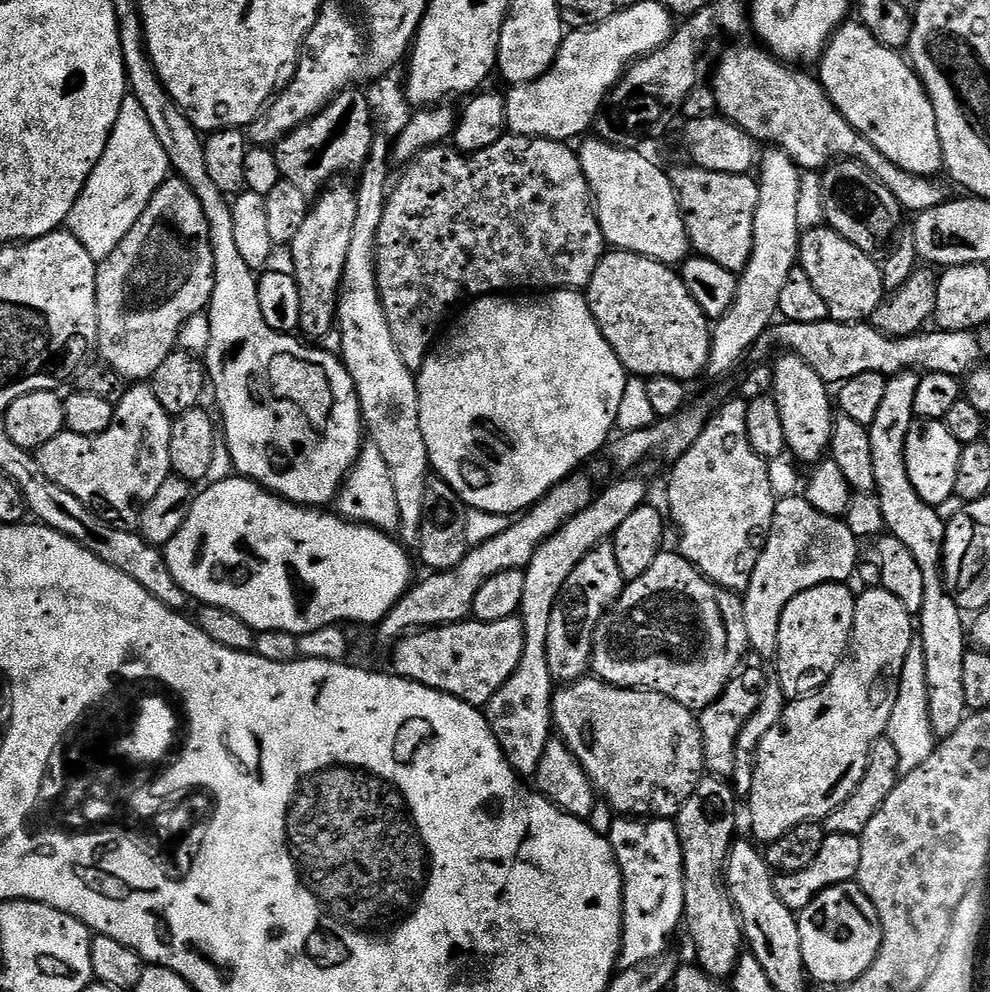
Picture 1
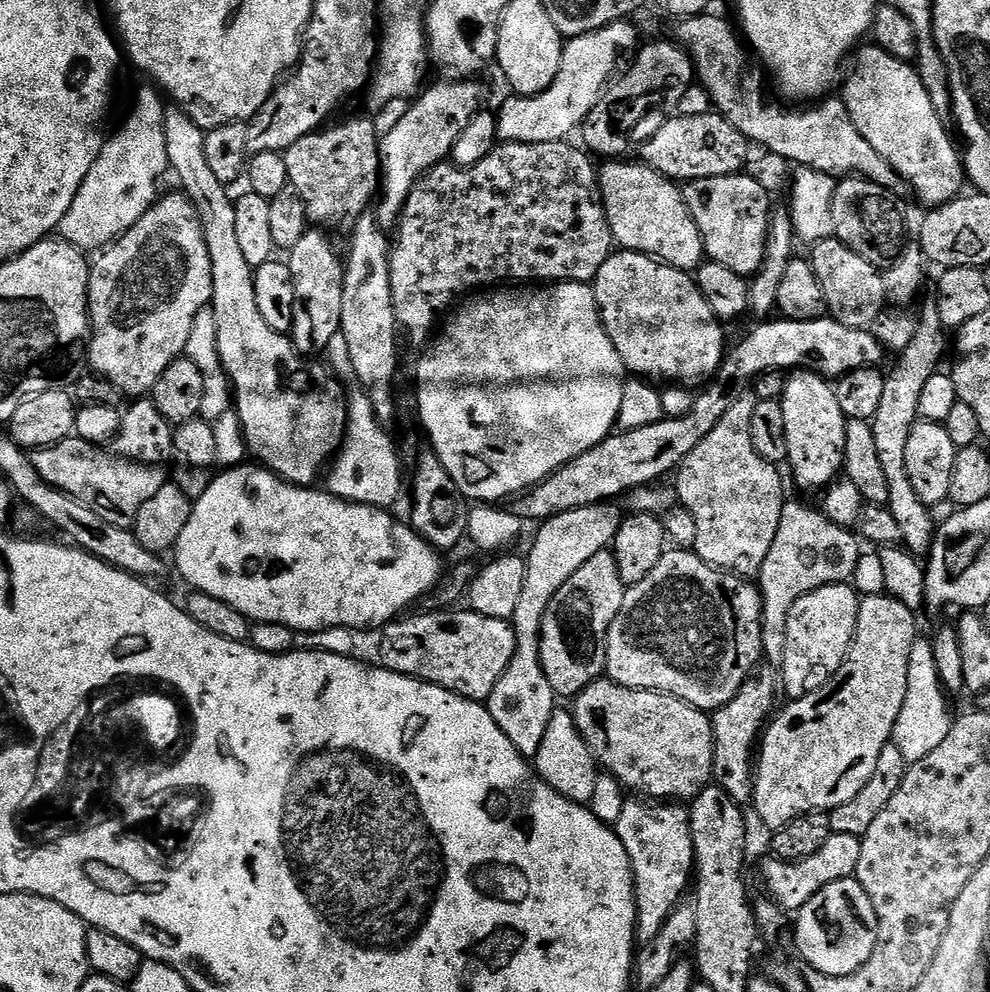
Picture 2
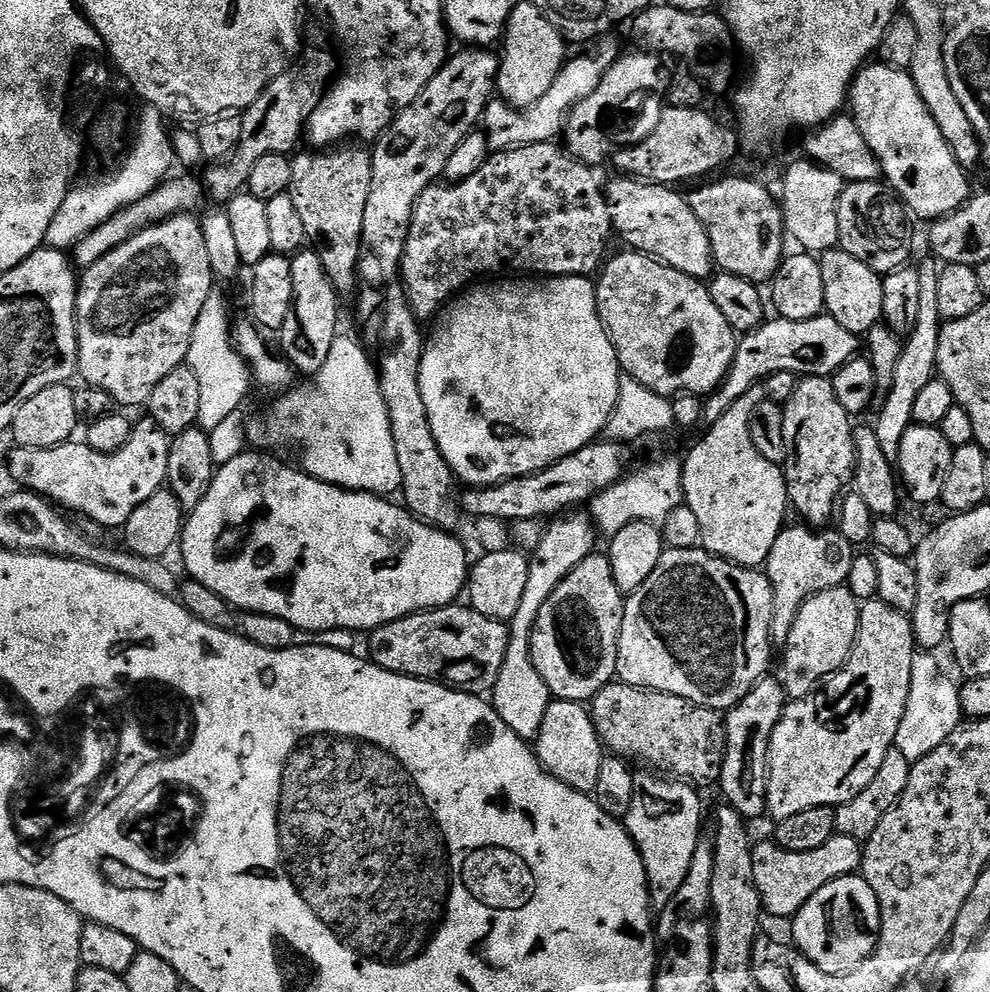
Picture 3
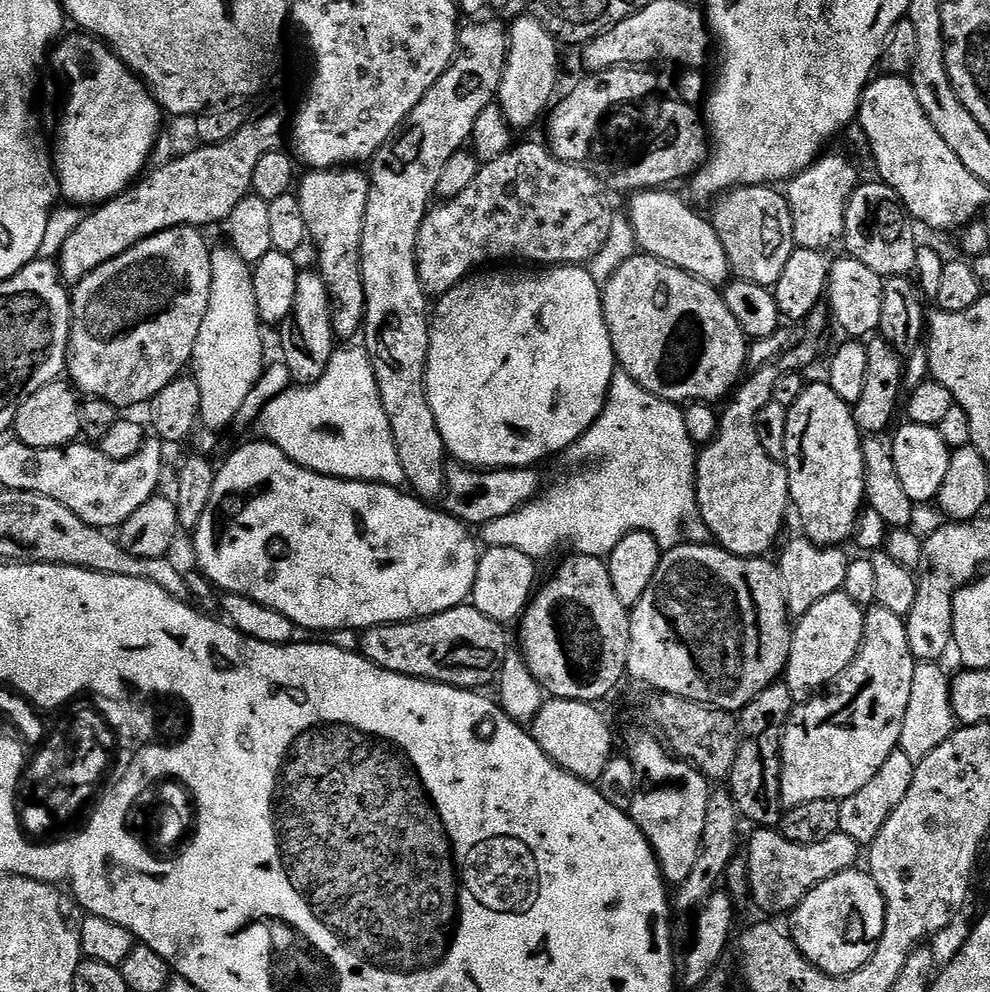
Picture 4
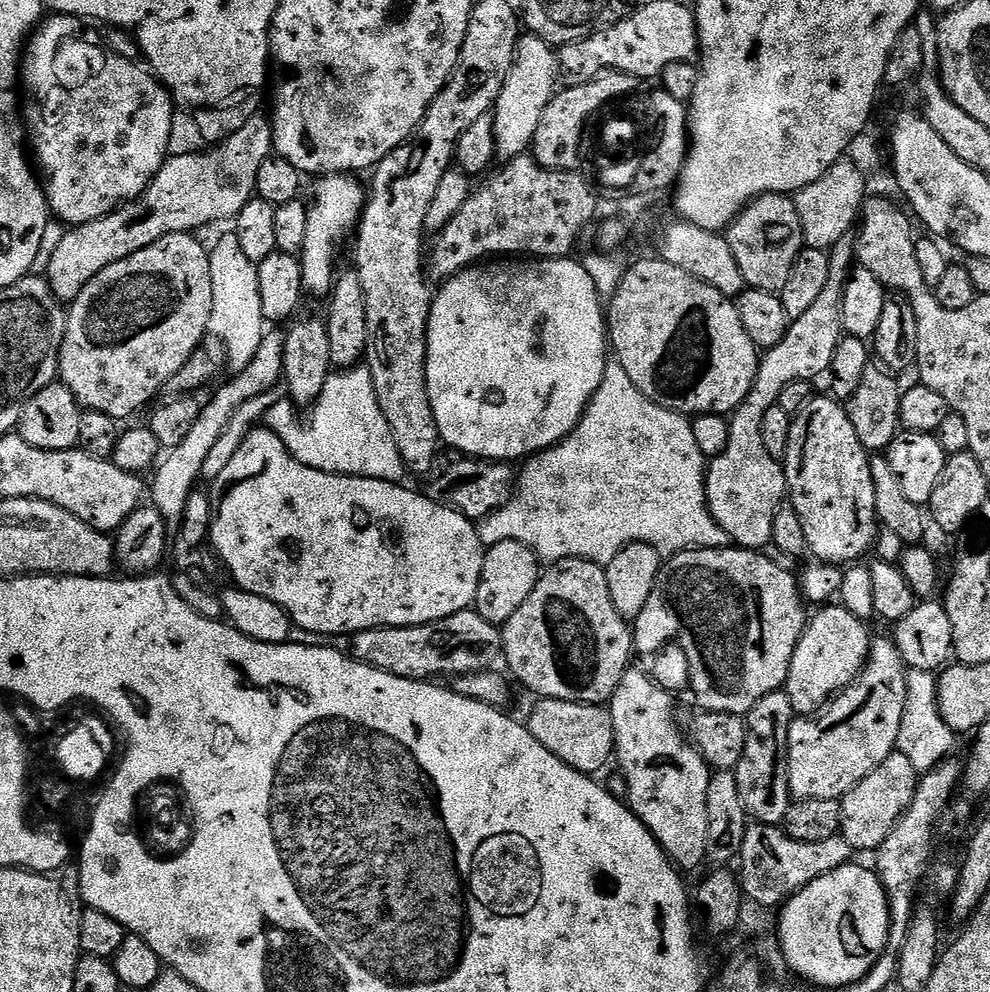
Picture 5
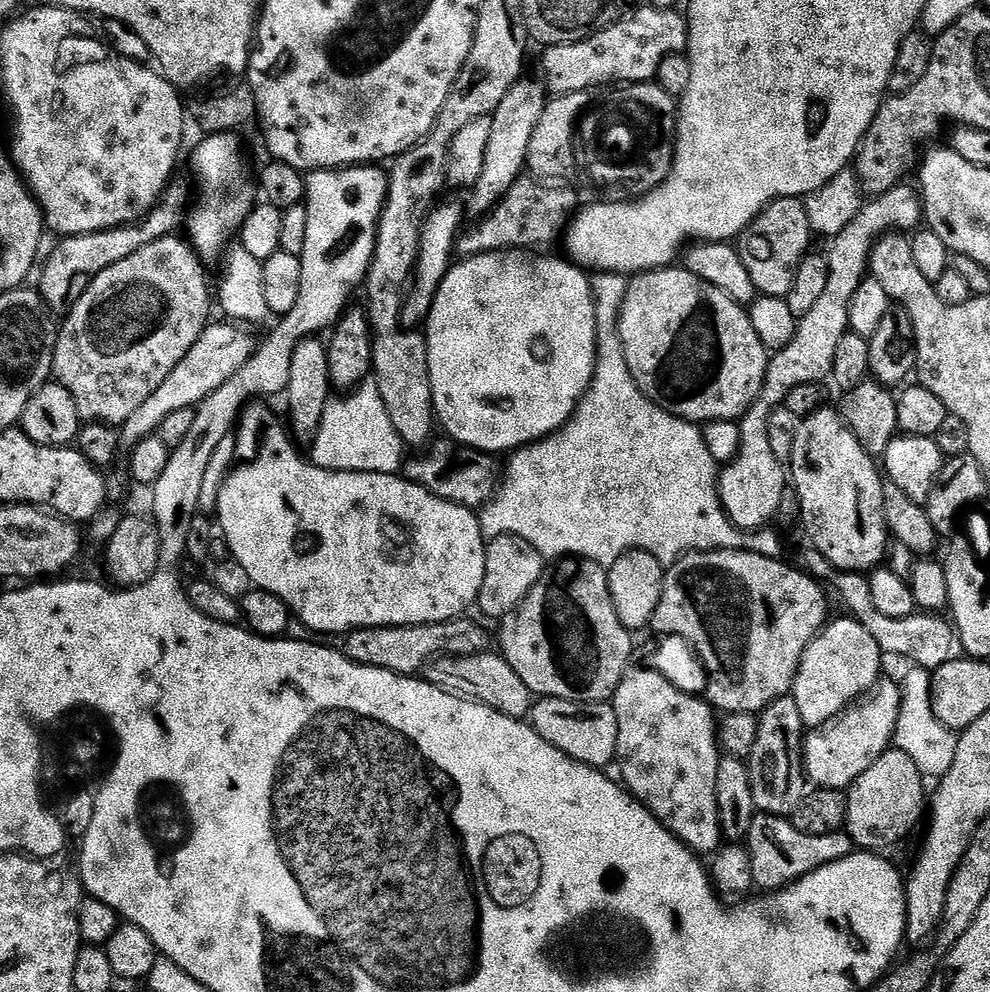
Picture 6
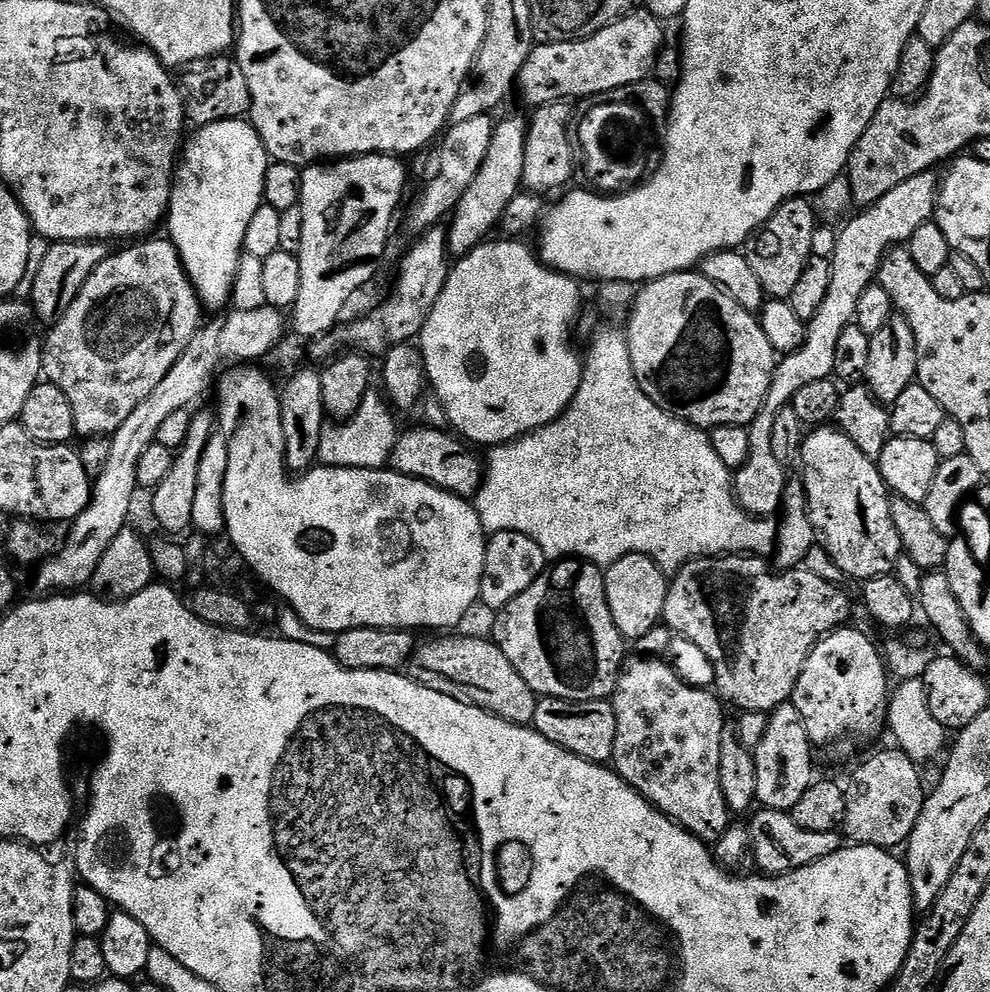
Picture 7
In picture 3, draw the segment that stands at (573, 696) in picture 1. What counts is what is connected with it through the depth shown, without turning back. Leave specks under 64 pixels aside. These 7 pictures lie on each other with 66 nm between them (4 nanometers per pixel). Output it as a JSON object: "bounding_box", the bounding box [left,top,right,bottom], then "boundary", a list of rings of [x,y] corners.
{"bounding_box":[590,682,726,786],"boundary":[[[621,682],[606,685],[598,695],[592,697],[590,711],[600,740],[613,757],[619,757],[627,762],[641,760],[644,763],[641,765],[652,770],[664,767],[668,771],[665,773],[696,786],[701,786],[700,784],[715,785],[719,781],[722,774],[722,762],[726,754],[724,716],[719,711],[696,707],[686,698],[676,697],[674,694],[632,688]]]}

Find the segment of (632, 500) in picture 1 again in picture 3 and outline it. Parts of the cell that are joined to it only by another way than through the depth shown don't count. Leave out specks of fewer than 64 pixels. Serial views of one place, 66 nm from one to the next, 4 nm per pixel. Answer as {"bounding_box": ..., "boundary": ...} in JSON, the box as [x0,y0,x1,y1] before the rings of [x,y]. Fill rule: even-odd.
{"bounding_box":[490,514,597,742],"boundary":[[[568,514],[563,518],[556,518],[547,529],[543,529],[540,544],[531,549],[528,565],[530,575],[526,581],[526,590],[522,594],[522,603],[518,606],[518,611],[514,618],[507,621],[508,625],[508,649],[506,658],[502,662],[502,670],[498,670],[498,682],[490,693],[490,703],[492,709],[518,734],[518,738],[532,742],[535,741],[538,730],[542,730],[542,718],[546,718],[546,710],[552,703],[554,697],[552,691],[542,682],[542,674],[534,670],[534,658],[532,657],[532,631],[534,622],[542,610],[542,605],[554,590],[588,556],[597,551],[596,540],[593,529],[589,521],[584,520],[580,514]],[[565,519],[565,520],[564,520]],[[589,528],[589,529],[588,529]],[[593,536],[593,537],[592,537]]]}

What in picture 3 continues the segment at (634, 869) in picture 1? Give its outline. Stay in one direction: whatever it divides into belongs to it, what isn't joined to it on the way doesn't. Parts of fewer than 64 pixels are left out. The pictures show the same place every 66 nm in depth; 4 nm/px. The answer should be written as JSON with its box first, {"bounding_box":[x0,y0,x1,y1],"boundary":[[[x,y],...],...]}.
{"bounding_box":[622,771,704,910],"boundary":[[[640,771],[644,772],[635,773],[633,801],[630,802],[629,812],[622,823],[628,829],[636,849],[642,854],[652,906],[659,910],[667,908],[670,898],[678,894],[678,886],[686,882],[686,873],[690,871],[694,850],[702,839],[700,823],[704,820],[704,804],[696,793],[699,791],[691,783],[679,778],[655,780],[651,771]]]}

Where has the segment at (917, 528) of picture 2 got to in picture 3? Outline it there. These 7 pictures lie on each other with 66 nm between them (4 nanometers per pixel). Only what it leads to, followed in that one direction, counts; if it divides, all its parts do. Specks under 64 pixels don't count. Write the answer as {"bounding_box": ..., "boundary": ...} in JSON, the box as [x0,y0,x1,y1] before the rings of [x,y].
{"bounding_box":[874,258,942,461],"boundary":[[[928,258],[924,265],[918,268],[921,282],[919,283],[919,313],[918,326],[914,326],[912,335],[903,341],[904,349],[902,358],[898,358],[898,370],[894,372],[894,386],[890,386],[890,394],[883,397],[880,408],[880,417],[874,421],[874,427],[878,434],[878,442],[882,442],[882,450],[886,458],[895,461],[900,453],[902,434],[912,427],[914,421],[914,402],[918,399],[918,393],[926,387],[937,375],[936,363],[938,362],[938,338],[940,337],[940,325],[942,323],[938,314],[938,284],[940,268],[937,261]]]}

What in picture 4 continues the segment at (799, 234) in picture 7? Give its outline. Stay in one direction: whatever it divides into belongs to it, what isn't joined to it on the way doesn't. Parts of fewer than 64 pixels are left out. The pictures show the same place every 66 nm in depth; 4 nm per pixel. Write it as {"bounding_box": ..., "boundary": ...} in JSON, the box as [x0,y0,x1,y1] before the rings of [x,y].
{"bounding_box":[710,186,797,289],"boundary":[[[772,186],[754,188],[733,188],[719,201],[720,205],[710,213],[710,219],[718,238],[722,238],[722,246],[726,246],[726,258],[730,262],[733,273],[739,279],[771,289],[782,278],[782,270],[786,270],[786,262],[790,262],[790,254],[797,248],[794,238],[794,218],[790,214],[787,195]]]}

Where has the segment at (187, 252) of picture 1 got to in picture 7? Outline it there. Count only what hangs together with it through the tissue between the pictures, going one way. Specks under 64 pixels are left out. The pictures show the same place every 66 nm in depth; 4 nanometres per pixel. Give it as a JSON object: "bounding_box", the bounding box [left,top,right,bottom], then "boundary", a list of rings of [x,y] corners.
{"bounding_box":[42,238,202,437],"boundary":[[[156,238],[141,239],[131,246],[121,247],[124,248],[121,252],[113,251],[109,254],[94,270],[94,274],[90,274],[90,278],[86,278],[86,286],[82,286],[82,290],[78,290],[78,298],[74,298],[74,302],[70,302],[70,306],[64,311],[59,322],[47,329],[48,336],[46,332],[46,339],[43,341],[44,370],[42,376],[47,383],[58,386],[58,390],[62,390],[62,394],[66,394],[66,398],[70,402],[70,410],[74,410],[74,426],[76,427],[77,437],[111,437],[112,433],[118,430],[118,426],[122,426],[122,422],[126,422],[126,418],[130,418],[130,413],[153,392],[154,386],[158,386],[158,382],[162,382],[162,378],[166,378],[166,374],[170,374],[170,366],[174,366],[174,362],[178,362],[178,358],[182,358],[186,346],[202,327],[200,297],[196,295],[194,286],[186,274],[178,250],[167,238],[152,239]]]}

